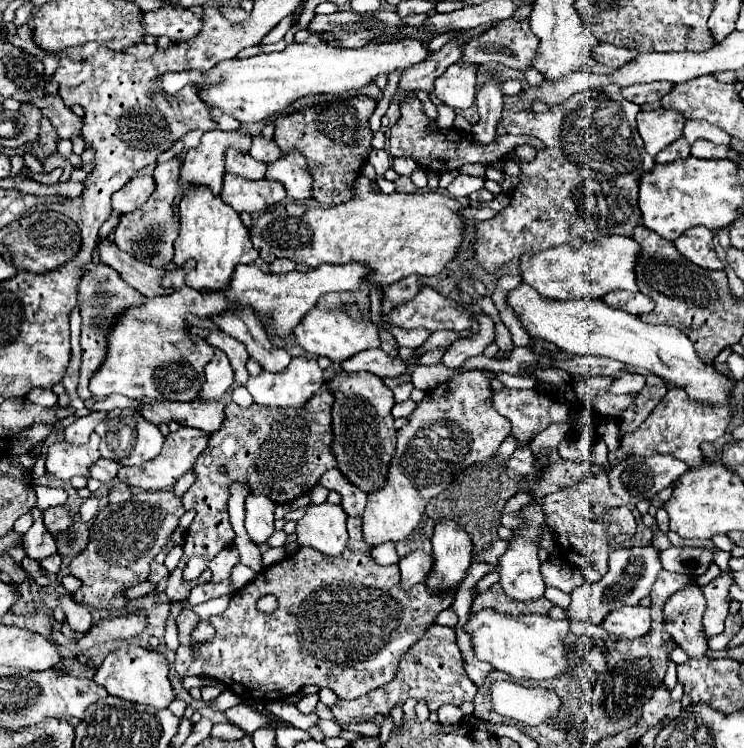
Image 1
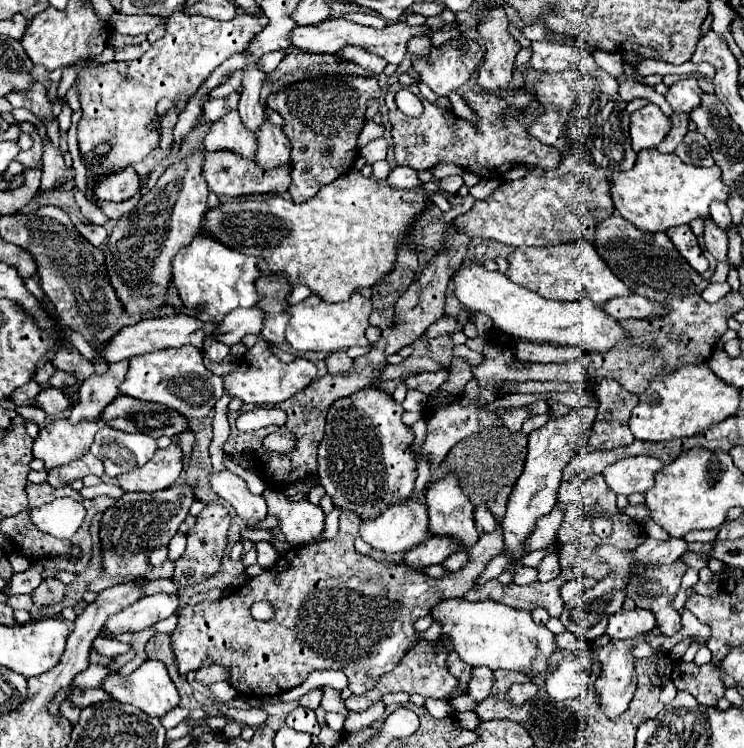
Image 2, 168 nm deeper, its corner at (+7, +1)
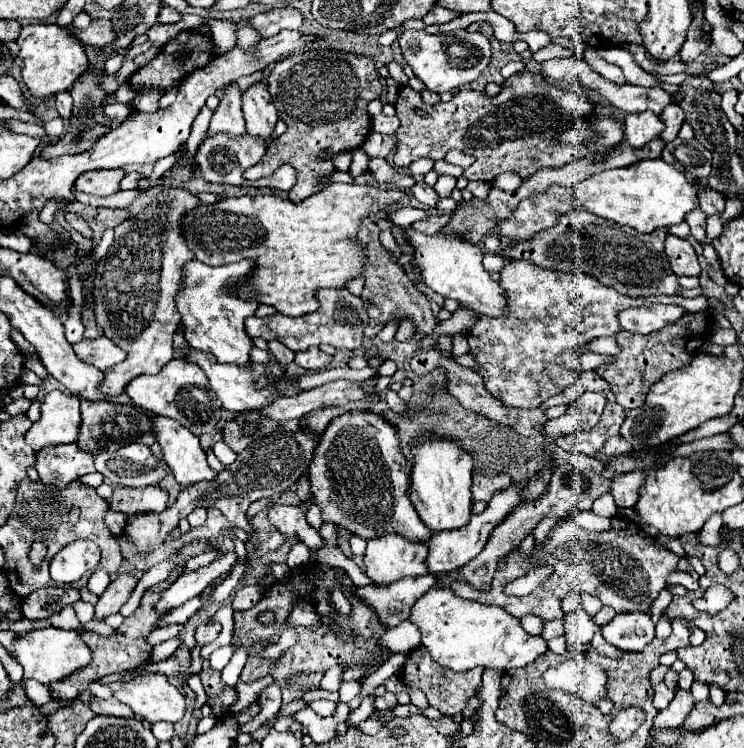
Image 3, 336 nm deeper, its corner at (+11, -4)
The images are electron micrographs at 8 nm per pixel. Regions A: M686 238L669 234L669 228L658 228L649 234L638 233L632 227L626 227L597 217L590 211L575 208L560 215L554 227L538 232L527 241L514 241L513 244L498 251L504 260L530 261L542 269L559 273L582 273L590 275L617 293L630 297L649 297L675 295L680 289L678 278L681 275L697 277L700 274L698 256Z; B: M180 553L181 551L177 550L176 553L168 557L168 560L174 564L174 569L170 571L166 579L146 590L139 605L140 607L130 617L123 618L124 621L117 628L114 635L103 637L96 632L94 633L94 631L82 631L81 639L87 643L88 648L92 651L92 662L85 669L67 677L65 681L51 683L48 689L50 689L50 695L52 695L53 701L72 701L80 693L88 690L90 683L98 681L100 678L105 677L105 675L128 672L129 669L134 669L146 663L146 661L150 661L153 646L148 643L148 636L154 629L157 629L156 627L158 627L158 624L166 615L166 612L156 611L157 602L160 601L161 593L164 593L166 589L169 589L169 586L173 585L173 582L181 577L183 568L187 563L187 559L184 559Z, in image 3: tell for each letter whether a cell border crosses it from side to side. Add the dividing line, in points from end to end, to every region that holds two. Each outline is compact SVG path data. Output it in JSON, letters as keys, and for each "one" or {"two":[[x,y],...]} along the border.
{"A":{"two":[[668,233],[664,240],[664,255],[669,267],[679,275]]},"B":"one"}

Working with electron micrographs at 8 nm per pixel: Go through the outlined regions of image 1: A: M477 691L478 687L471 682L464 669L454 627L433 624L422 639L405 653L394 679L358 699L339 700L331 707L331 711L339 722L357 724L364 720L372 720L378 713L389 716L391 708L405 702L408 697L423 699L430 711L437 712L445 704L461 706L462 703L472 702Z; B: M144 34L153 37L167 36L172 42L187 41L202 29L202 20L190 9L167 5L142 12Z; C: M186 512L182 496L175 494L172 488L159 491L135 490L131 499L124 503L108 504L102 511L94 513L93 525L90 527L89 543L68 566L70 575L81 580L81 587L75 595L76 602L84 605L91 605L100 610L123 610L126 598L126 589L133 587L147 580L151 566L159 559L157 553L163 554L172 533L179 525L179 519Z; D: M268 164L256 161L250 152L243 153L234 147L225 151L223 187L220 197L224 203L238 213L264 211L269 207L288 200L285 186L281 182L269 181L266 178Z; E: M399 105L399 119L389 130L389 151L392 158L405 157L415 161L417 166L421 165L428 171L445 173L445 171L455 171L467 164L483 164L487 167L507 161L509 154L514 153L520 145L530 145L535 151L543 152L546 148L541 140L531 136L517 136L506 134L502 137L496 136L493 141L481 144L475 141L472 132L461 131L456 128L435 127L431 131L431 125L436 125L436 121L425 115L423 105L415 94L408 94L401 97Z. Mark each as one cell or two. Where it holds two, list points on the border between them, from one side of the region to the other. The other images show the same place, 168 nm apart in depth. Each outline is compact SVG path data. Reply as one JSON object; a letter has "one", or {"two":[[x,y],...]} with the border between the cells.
{"A":"one","B":"one","C":"one","D":{"two":[[224,170],[229,170],[250,179],[265,178]]},"E":"one"}

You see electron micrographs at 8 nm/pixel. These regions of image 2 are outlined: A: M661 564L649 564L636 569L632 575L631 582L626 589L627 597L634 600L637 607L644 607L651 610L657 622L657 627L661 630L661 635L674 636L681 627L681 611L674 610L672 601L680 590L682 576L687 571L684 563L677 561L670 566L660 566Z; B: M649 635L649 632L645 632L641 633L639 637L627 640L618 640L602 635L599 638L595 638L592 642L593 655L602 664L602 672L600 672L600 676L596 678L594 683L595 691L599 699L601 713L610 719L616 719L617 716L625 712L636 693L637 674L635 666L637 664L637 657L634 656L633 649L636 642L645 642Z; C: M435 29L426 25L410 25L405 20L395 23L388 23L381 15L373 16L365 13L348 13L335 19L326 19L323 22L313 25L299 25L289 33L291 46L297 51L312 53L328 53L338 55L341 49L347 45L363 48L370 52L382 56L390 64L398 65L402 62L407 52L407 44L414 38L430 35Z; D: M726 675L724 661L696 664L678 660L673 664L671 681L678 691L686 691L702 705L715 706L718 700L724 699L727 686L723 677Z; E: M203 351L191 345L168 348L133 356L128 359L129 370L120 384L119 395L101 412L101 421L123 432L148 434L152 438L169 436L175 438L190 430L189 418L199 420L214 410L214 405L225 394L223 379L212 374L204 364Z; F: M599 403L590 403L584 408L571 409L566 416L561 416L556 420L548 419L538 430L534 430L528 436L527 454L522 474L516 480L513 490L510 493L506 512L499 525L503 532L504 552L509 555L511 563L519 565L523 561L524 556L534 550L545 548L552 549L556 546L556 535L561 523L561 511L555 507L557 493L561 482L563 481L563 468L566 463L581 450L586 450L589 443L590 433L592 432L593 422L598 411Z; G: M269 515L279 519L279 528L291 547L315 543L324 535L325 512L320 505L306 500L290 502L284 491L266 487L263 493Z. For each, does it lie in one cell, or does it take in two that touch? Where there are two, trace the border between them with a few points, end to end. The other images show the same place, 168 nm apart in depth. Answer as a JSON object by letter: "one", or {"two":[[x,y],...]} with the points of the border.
{"A":"one","B":"one","C":{"two":[[336,18],[345,18],[372,27],[382,27],[388,23]]},"D":"one","E":{"two":[[119,395],[130,395],[137,399],[161,403],[164,406],[176,409],[187,419]]},"F":{"two":[[554,506],[551,511],[535,523],[534,528],[525,540],[525,549],[528,552]]},"G":"one"}

